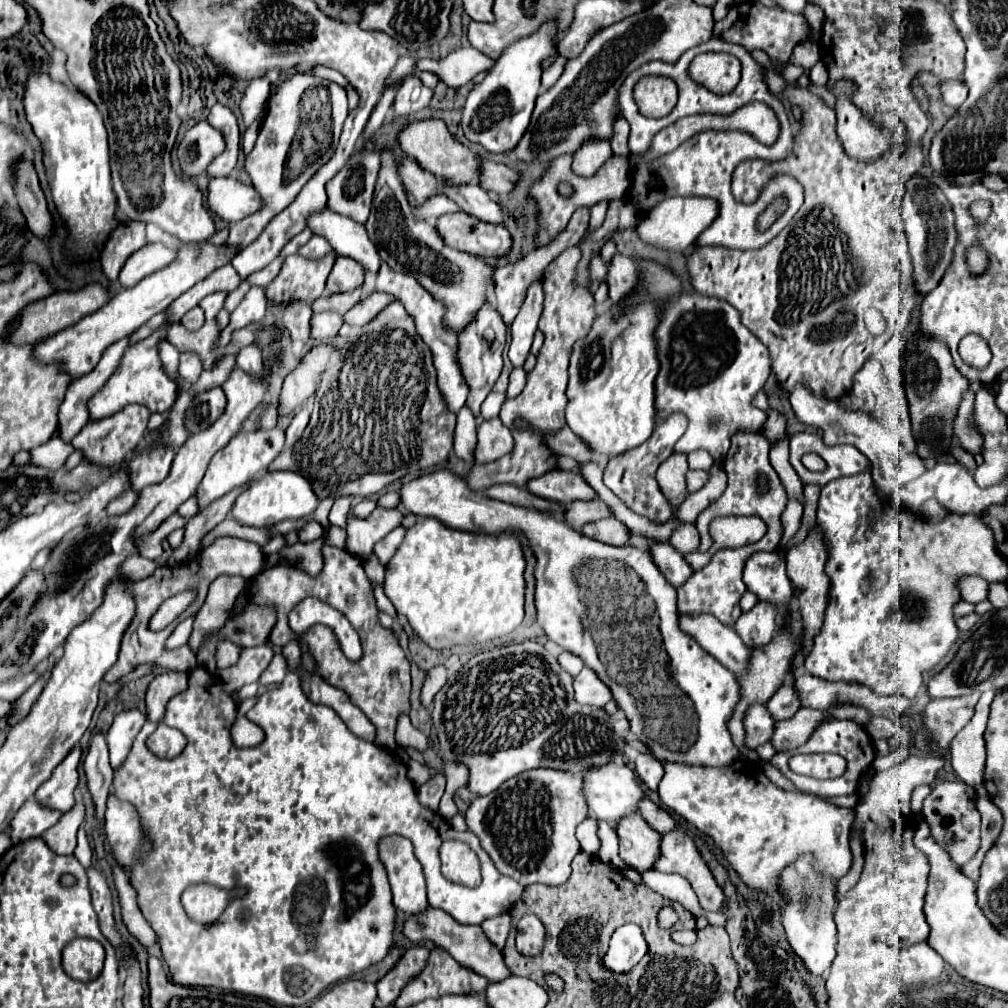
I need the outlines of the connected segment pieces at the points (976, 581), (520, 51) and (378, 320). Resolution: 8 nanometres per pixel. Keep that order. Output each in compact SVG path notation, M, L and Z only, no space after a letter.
M961 576L957 582L955 582L959 594L963 600L971 602L971 604L977 604L981 600L987 598L987 582L979 576Z
M551 18L549 22L543 22L539 30L519 38L503 50L503 54L487 70L483 82L475 84L467 96L463 108L463 130L467 140L477 140L487 152L493 154L507 154L517 146L531 122L541 88L543 62L557 54L557 34L557 22Z
M393 300L381 314L365 324L357 336L349 338L347 348L341 348L331 356L331 364L323 372L321 384L315 392L311 420L301 440L295 446L285 448L267 470L291 470L301 474L311 482L319 498L327 498L329 492L335 498L341 494L367 498L395 480L447 462L453 448L453 428L455 414L445 410L445 402L441 402L431 350L419 346L413 320L401 302Z

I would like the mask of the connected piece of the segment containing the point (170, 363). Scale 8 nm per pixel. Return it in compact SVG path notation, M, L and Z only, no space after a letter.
M163 340L159 344L159 356L161 356L161 362L163 362L167 375L176 383L179 377L179 350L171 342Z

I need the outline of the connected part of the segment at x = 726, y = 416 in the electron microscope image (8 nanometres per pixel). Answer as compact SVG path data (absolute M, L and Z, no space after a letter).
M677 294L663 302L661 320L653 332L657 342L657 360L659 372L655 378L655 408L659 418L667 418L673 412L687 416L689 426L685 434L677 440L673 452L689 454L693 450L707 450L717 464L725 460L725 454L731 446L731 438L737 432L757 432L761 430L767 414L751 406L753 396L765 386L771 374L771 358L767 346L761 344L755 334L751 334L739 322L739 312L721 298L709 298L703 294Z

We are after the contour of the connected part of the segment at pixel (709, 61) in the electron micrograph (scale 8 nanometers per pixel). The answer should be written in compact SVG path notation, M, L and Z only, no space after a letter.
M705 52L693 58L689 76L711 90L713 94L727 94L740 79L741 62L725 52Z

